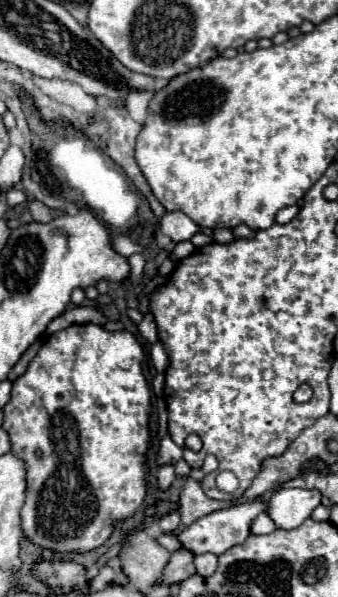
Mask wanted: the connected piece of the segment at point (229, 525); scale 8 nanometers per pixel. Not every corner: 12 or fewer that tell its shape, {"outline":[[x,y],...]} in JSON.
{"outline":[[260,500],[212,512],[176,534],[192,554],[222,554],[250,536]]}

